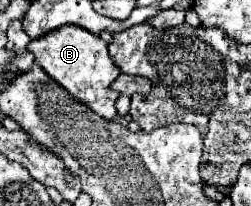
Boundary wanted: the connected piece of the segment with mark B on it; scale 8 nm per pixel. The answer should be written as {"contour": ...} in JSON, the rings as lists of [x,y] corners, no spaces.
{"contour":[[[63,25],[55,32],[29,42],[29,52],[33,52],[35,62],[65,90],[69,90],[77,100],[87,104],[95,114],[99,114],[103,120],[115,120],[115,100],[117,92],[111,90],[111,82],[121,74],[115,62],[111,60],[107,52],[107,44],[101,40],[101,36],[87,32],[85,28],[75,25]]]}

